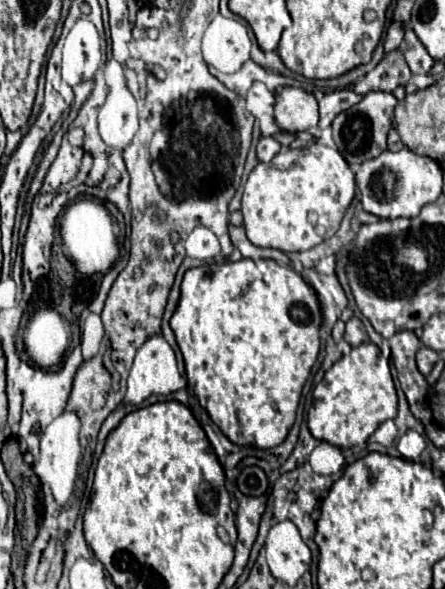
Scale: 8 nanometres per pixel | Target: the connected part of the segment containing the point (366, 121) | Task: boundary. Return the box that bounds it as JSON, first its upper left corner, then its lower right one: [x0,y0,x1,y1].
[332,92,398,166]

